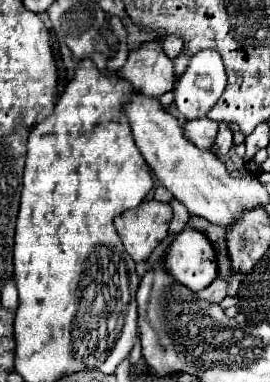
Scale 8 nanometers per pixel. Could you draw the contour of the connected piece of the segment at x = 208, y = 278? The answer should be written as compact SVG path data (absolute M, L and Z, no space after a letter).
M187 227L169 245L167 271L193 293L209 287L217 279L217 255L203 231Z

